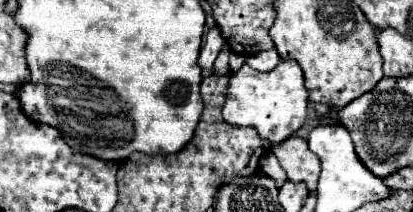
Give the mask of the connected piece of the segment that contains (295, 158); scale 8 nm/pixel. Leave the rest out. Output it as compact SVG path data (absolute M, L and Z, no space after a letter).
M288 137L280 145L272 147L272 153L278 157L282 169L288 173L288 179L294 183L304 181L310 191L316 189L320 175L320 161L312 155L308 143L302 137Z

